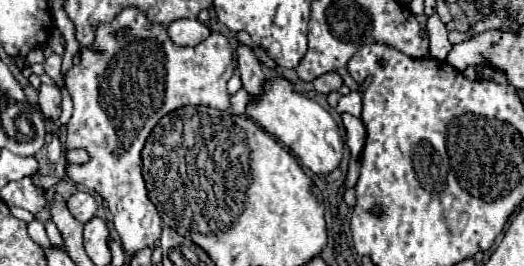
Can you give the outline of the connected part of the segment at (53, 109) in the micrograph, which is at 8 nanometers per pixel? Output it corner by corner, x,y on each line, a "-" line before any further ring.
41,85
39,89
39,105
45,117
59,119
61,115
61,91
53,85

